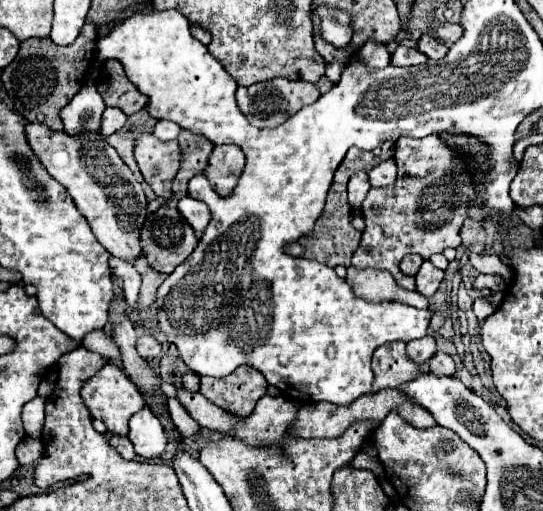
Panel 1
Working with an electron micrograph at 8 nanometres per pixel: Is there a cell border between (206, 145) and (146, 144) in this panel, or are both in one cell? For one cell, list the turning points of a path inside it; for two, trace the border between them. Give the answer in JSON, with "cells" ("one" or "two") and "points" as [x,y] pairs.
{"cells":"two","points":[[172,199],[171,185],[178,173],[182,157],[180,143],[177,139]]}

